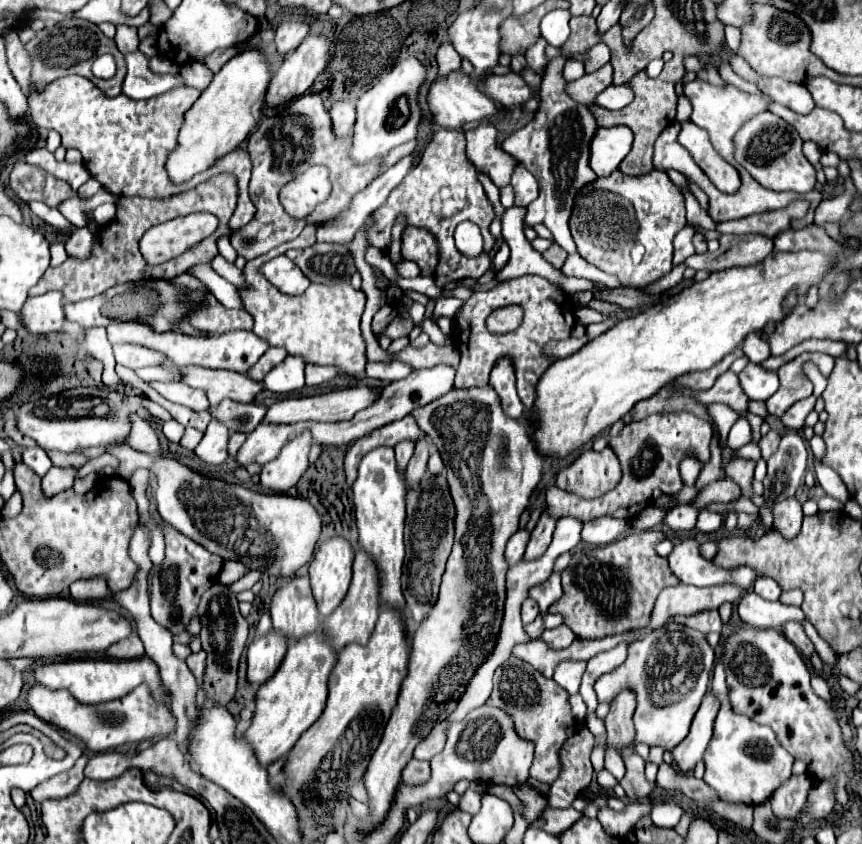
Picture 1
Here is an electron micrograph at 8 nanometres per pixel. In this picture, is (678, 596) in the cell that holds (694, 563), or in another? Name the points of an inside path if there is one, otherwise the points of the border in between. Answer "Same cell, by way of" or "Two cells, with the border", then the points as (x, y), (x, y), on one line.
Two cells, with the border (680, 583), (694, 585), (697, 587), (710, 587), (731, 584), (739, 586), (739, 589), (742, 589), (744, 593)

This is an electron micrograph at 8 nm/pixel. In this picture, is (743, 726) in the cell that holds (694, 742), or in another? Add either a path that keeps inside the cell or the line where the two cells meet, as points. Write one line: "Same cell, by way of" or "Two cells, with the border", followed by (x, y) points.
Two cells, with the border (703, 761), (704, 752), (713, 736), (713, 723), (719, 710), (717, 698), (713, 697), (712, 691), (709, 691)

